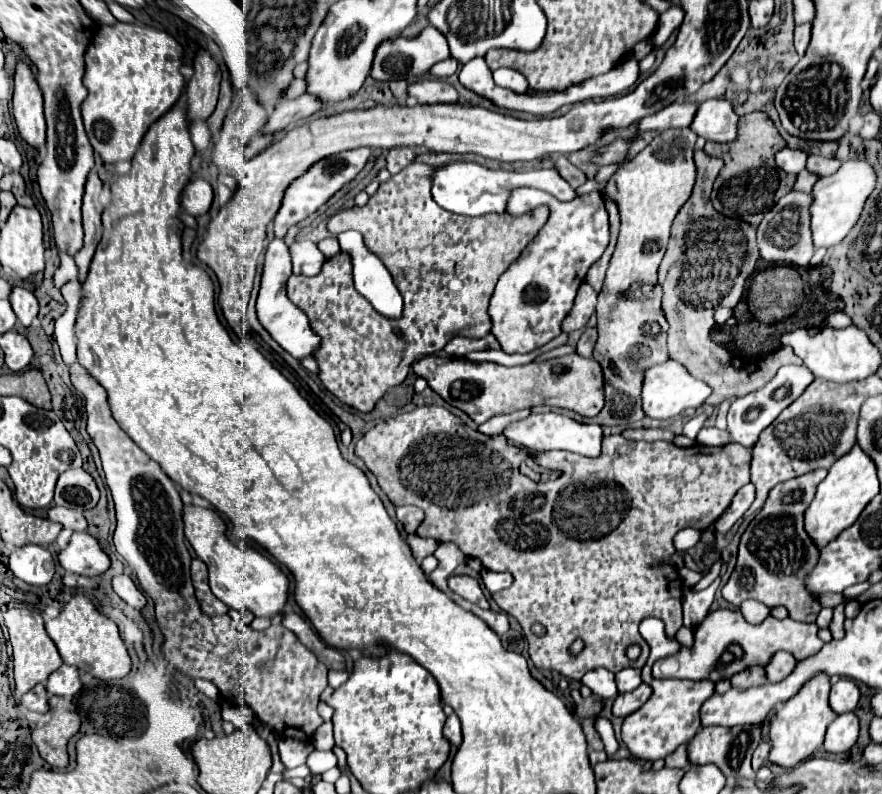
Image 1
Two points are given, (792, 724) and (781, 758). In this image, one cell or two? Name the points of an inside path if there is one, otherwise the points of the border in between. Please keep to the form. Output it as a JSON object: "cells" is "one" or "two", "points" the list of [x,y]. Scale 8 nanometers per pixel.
{"cells":"one","points":[[788,737]]}

